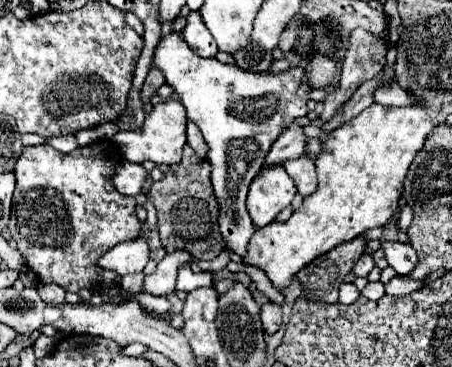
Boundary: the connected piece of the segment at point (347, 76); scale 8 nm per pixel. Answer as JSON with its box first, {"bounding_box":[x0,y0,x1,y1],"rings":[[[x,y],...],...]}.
{"bounding_box":[321,29,387,121],"rings":[[[355,29],[351,33],[347,55],[343,59],[341,87],[327,95],[321,113],[323,121],[329,121],[331,115],[335,113],[335,107],[339,103],[349,101],[355,89],[363,81],[375,77],[383,69],[385,55],[387,55],[387,43],[381,37],[367,33],[365,29]]]}

